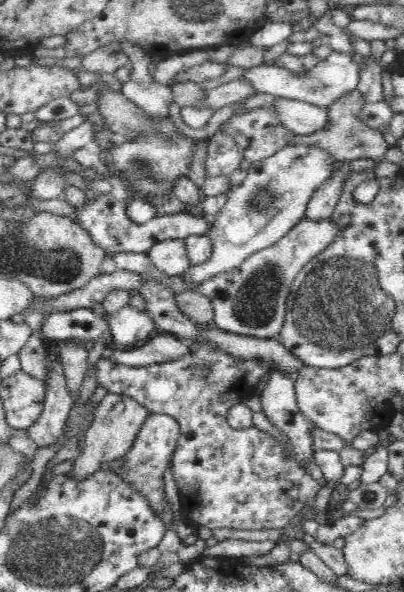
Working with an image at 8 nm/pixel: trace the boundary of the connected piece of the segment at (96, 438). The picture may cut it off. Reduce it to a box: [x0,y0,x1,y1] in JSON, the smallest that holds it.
[67,393,151,480]

